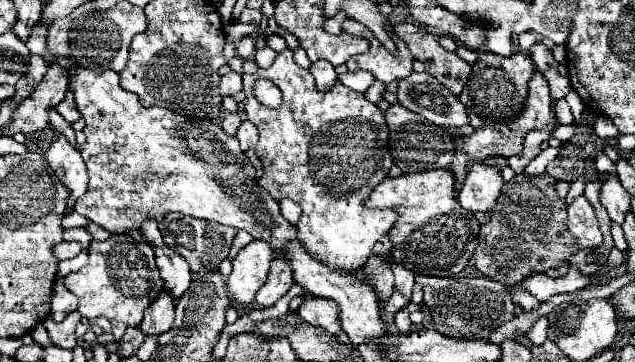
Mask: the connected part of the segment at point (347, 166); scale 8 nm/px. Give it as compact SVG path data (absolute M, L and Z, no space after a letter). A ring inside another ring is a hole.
M290 48L282 50L274 64L268 70L260 70L256 74L244 74L244 112L246 118L256 124L260 132L260 140L256 144L256 152L264 164L264 174L258 184L274 198L284 200L290 198L300 204L302 216L296 226L298 242L314 254L320 262L326 262L330 268L346 268L350 272L362 268L372 254L372 246L390 232L394 226L398 212L396 210L376 210L362 206L370 196L370 190L378 186L384 178L388 178L390 166L394 164L388 148L388 130L384 120L384 110L366 100L364 94L358 94L346 88L342 82L336 82L328 92L320 92L314 86L314 78L310 70L300 68L294 62L294 52ZM260 78L274 82L284 96L284 104L280 108L266 108L252 94L252 84Z

